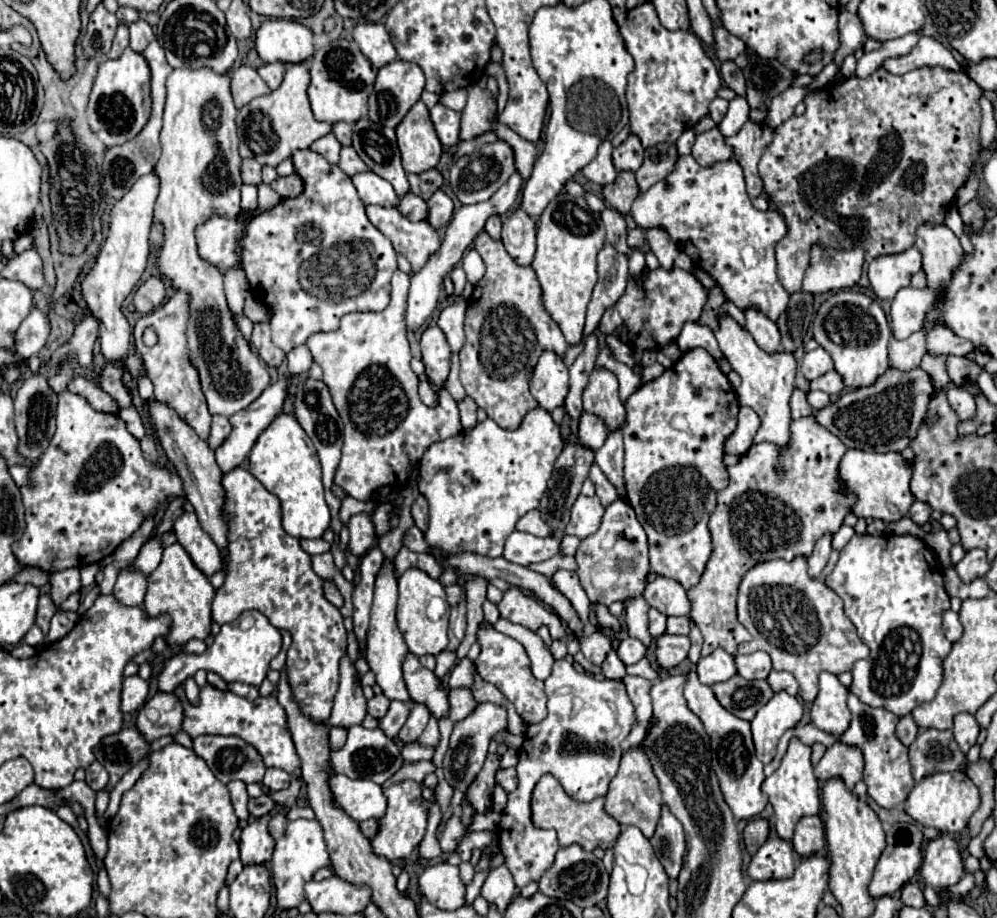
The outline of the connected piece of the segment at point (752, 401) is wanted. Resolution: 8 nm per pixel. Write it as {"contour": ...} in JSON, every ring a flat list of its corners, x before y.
{"contour":[[721,317,719,319,719,331,715,331,715,337,719,341,721,353,729,359,731,367,741,375,743,383,737,389,737,401,741,405,749,405,761,419,761,427,753,439,753,443,773,443,781,449,789,443,789,425,791,425,791,413,789,413,789,399,795,389,795,357,793,353,777,351,773,355,765,353,749,335,749,331,741,329,733,317]]}

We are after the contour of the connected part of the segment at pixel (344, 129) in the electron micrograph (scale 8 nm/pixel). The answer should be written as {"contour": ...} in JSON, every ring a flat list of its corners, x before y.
{"contour":[[337,123,337,125,333,125,333,133,335,133,335,137,339,139,341,145,351,145,351,135,353,135,353,131,351,131,349,125]]}

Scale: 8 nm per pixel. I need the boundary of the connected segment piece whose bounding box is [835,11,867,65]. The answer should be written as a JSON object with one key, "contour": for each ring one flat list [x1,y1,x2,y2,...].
{"contour":[[841,11,839,14,839,31,841,31,841,47,835,53,835,63,841,65,843,59,855,53,867,41,863,25,856,13]]}

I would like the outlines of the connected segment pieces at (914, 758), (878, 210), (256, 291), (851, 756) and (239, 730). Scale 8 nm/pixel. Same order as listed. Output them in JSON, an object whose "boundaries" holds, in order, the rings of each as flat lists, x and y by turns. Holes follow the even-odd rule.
{"boundaries":[[[923,729,921,735,917,735,917,739,909,745,909,759,915,781,921,781,925,775,941,771,941,767,959,769,965,755,959,751,951,731]],[[921,67,915,71,909,71,905,75,891,75,885,69,875,71,873,75,869,75,867,79,861,77,849,77,833,87,825,87,825,89,817,89,811,91,809,95,805,95,803,103,805,103,805,113,803,115,793,115,787,121,783,121,777,127,777,133,771,141,771,145,767,147,765,155,759,161,759,175,765,183,765,191,769,195,769,199,777,205,777,209,781,211,781,215,785,217,787,223,787,235,775,245,775,257,777,257,777,275,781,285,785,287,787,293,797,293,801,291,801,281,809,263,809,251,811,245,819,243,819,245,827,245,827,247,863,247,867,251,867,259,885,255,885,253,901,253,905,249,909,249,915,241,915,229,917,225,925,223,925,221,933,221,933,223,941,223,957,189,967,181,971,165,977,161,979,153,981,153,981,145,979,145,979,127,981,127,981,109,977,99,981,97,981,87,971,81,969,77,965,77,965,73,951,73,945,69,929,69,929,67]],[[309,149,297,151,293,163,297,173,305,181,305,189,299,197,283,199,277,207,251,217,247,223,231,219,223,227,223,217,213,215,209,217,209,221,205,219,195,229,199,255,225,275,231,269,231,227,245,227,245,233,239,241,241,269,245,271,245,277,249,281,251,295,265,303,265,307,269,309,273,343,285,353,289,353,297,345,303,345,313,333,337,329,345,313,383,311,389,305,391,277,397,269,397,257,391,241,367,219,365,205,359,199,351,179,337,165,327,163,321,155],[309,267,313,267,313,275,307,271]],[[835,743,827,749,825,757,815,765,815,775,819,781,841,779,849,791,863,777,863,757,859,749,853,749,845,743]],[[207,685,201,689,201,701,195,707,185,699,183,687,177,687,175,693,181,697,185,705,183,731,187,731,193,739,199,735,239,735,243,741,247,741,261,753,267,767,279,767,279,769,285,769,287,773,293,773,301,765,301,759,297,757,297,751,293,749,291,733,287,729,285,709,279,705,275,695,257,697,255,701,247,701,243,697,237,697,231,691,223,693]]]}

